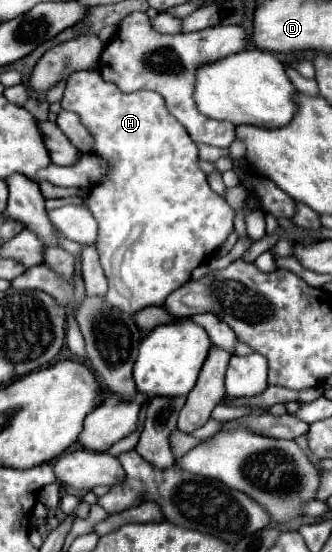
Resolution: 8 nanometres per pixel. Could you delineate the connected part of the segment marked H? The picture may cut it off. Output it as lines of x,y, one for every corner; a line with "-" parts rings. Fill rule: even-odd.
76,71
68,77
68,85
66,85
66,91
64,91
64,97
62,97
62,109
68,109
68,111
74,111
74,113
80,115
82,123
90,129
90,133
96,139
94,153
104,157
110,163
108,177
104,177
104,181
100,181
100,185
94,185
92,191
90,191
90,197
88,197
88,209
94,215
94,219
98,221
98,227
100,227
100,231
98,231
98,253
100,253
102,269
108,277
108,293
102,297
104,303
110,305
110,307
116,307
124,313
136,313
136,311
140,311
144,307
150,307
150,305
162,305
166,301
168,293
172,293
174,289
184,285
190,279
190,273
200,263
204,263
222,243
226,243
228,235
234,231
234,209
226,203
224,197
216,195
210,189
210,185
206,181
206,175
202,173
202,169
198,165
198,145
192,141
192,137
184,129
184,125
180,125
180,121
176,121
176,117
172,117
172,113
166,107
166,101
156,91
122,93
116,85
112,85
108,81
102,81
98,71

